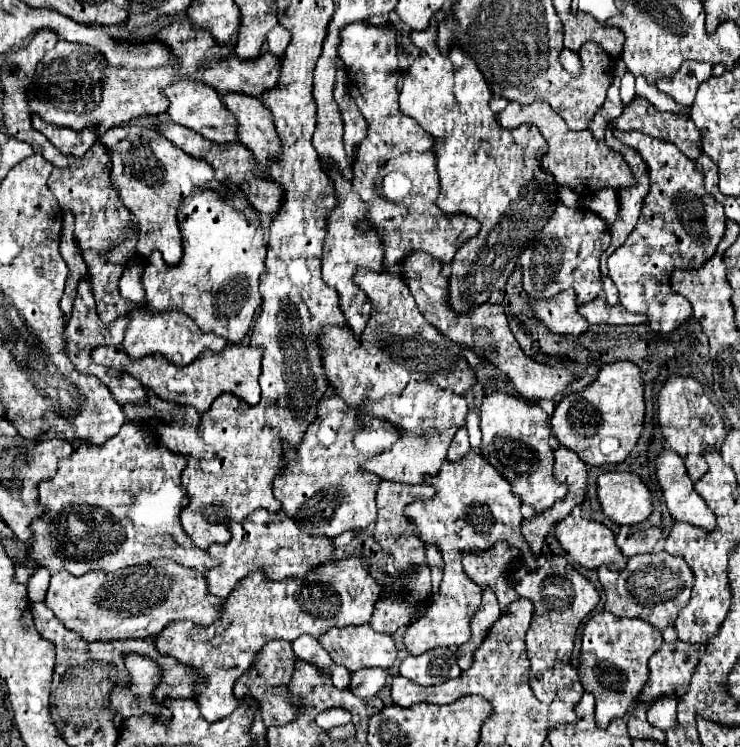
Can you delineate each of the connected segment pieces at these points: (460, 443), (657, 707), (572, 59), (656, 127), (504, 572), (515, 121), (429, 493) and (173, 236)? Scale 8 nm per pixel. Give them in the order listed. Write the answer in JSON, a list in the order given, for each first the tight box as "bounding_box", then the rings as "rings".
[{"bounding_box":[448,427,470,461],"rings":[[[462,427],[456,433],[456,439],[452,441],[450,449],[448,449],[448,461],[458,461],[460,457],[464,457],[470,451],[470,443],[468,443],[468,431],[466,427]]]},{"bounding_box":[648,699,678,731],"rings":[[[658,699],[648,711],[648,723],[652,727],[668,731],[668,729],[676,727],[676,709],[678,709],[678,701]]]},{"bounding_box":[559,49,580,75],"rings":[[[564,49],[562,53],[560,53],[559,61],[564,65],[564,69],[568,71],[568,73],[572,73],[572,75],[578,75],[580,73],[580,57],[574,53],[574,51],[568,51],[568,49]]]},{"bounding_box":[608,95,702,161],"rings":[[[638,95],[632,99],[632,103],[628,103],[624,107],[622,115],[608,125],[608,133],[612,129],[618,129],[618,131],[640,131],[640,133],[646,133],[646,135],[650,135],[654,139],[662,139],[662,141],[674,143],[692,161],[696,161],[700,157],[700,153],[702,153],[702,137],[700,137],[694,121],[688,115],[680,115],[680,113],[660,113],[652,103],[644,101]]]},{"bounding_box":[462,543,520,613],"rings":[[[502,543],[484,553],[466,553],[462,559],[464,571],[468,573],[468,577],[472,577],[472,581],[496,591],[502,613],[508,613],[508,605],[520,599],[508,581],[508,573],[520,567],[520,563],[512,563],[516,559],[520,559],[520,553]]]},{"bounding_box":[498,101,636,197],"rings":[[[510,101],[508,107],[502,113],[498,113],[498,121],[502,127],[518,127],[520,123],[536,125],[548,143],[548,153],[542,157],[542,167],[550,171],[560,185],[568,185],[582,197],[590,197],[592,193],[596,193],[596,189],[604,187],[626,189],[636,185],[632,171],[628,169],[620,153],[612,151],[604,141],[598,141],[592,135],[592,131],[568,129],[568,125],[560,119],[560,115],[552,111],[552,107],[544,101],[534,101],[530,105],[520,105],[516,101]]]},{"bounding_box":[374,481,436,577],"rings":[[[382,481],[378,495],[376,495],[376,503],[378,503],[378,519],[376,519],[376,529],[374,529],[374,537],[376,541],[382,545],[384,551],[388,551],[394,557],[394,569],[396,575],[404,577],[420,567],[428,567],[426,563],[426,545],[420,541],[420,537],[416,537],[416,533],[412,533],[412,525],[408,525],[408,517],[404,517],[404,505],[410,505],[412,501],[424,501],[424,499],[432,499],[436,495],[436,489],[432,485],[402,485],[402,483],[394,483],[394,481]]]},{"bounding_box":[98,123,224,265],"rings":[[[130,123],[108,129],[108,133],[98,135],[98,141],[110,153],[112,185],[138,221],[140,233],[136,251],[142,257],[150,257],[152,251],[160,251],[168,265],[178,265],[182,257],[182,239],[176,225],[176,211],[192,191],[224,191],[224,185],[214,179],[214,169],[206,161],[196,161],[182,153],[182,149],[176,149],[158,131]]]}]

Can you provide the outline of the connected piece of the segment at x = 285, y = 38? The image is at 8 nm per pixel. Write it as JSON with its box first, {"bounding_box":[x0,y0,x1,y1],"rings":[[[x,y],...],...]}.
{"bounding_box":[266,25,290,57],"rings":[[[276,25],[276,27],[268,33],[266,45],[268,45],[268,51],[270,51],[270,53],[276,53],[276,57],[282,57],[288,41],[290,41],[290,33],[288,33],[282,25]]]}

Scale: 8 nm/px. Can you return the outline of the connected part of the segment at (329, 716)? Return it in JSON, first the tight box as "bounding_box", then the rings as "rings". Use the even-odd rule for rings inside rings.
{"bounding_box":[316,709,352,731],"rings":[[[328,709],[328,711],[322,711],[318,717],[316,717],[316,723],[324,729],[324,731],[330,731],[334,727],[340,727],[340,725],[346,725],[350,723],[352,717],[348,711],[344,709]]]}

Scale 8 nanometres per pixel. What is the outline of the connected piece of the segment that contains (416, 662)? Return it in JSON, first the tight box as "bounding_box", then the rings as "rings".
{"bounding_box":[400,647,462,685],"rings":[[[436,647],[422,655],[410,655],[400,665],[400,675],[418,685],[440,685],[458,677],[462,671],[456,663],[456,647]]]}

